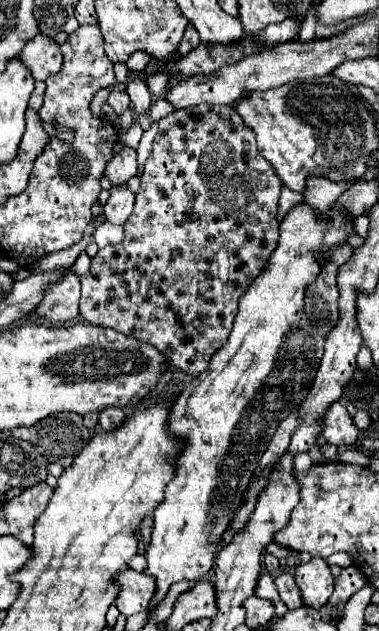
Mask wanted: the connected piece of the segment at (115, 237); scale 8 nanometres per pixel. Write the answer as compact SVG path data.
M103 223L101 227L97 227L95 237L99 247L107 247L107 245L119 245L123 241L123 227L115 227L113 223Z

